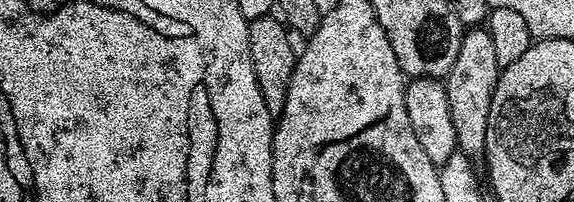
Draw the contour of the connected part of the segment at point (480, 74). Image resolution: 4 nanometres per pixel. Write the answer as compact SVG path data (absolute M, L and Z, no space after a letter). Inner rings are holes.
M468 28L461 39L461 51L457 51L457 63L453 63L445 78L449 111L453 115L453 131L457 131L458 152L464 153L466 157L472 159L483 157L489 103L493 103L493 91L497 87L500 72L501 67L497 63L493 39L486 28Z

